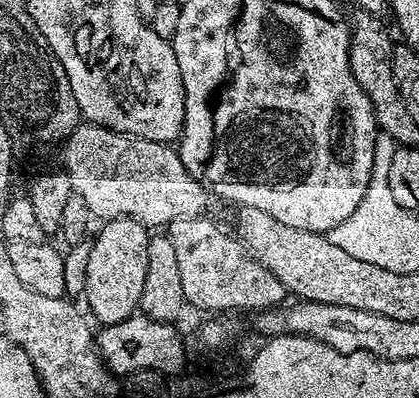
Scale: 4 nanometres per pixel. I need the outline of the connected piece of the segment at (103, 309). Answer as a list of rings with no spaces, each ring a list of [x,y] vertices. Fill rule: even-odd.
[[[110,218],[102,226],[105,227],[92,239],[83,302],[89,305],[88,313],[94,319],[97,317],[101,326],[114,326],[138,313],[143,280],[147,276],[147,244],[151,234],[139,220],[130,218]]]

